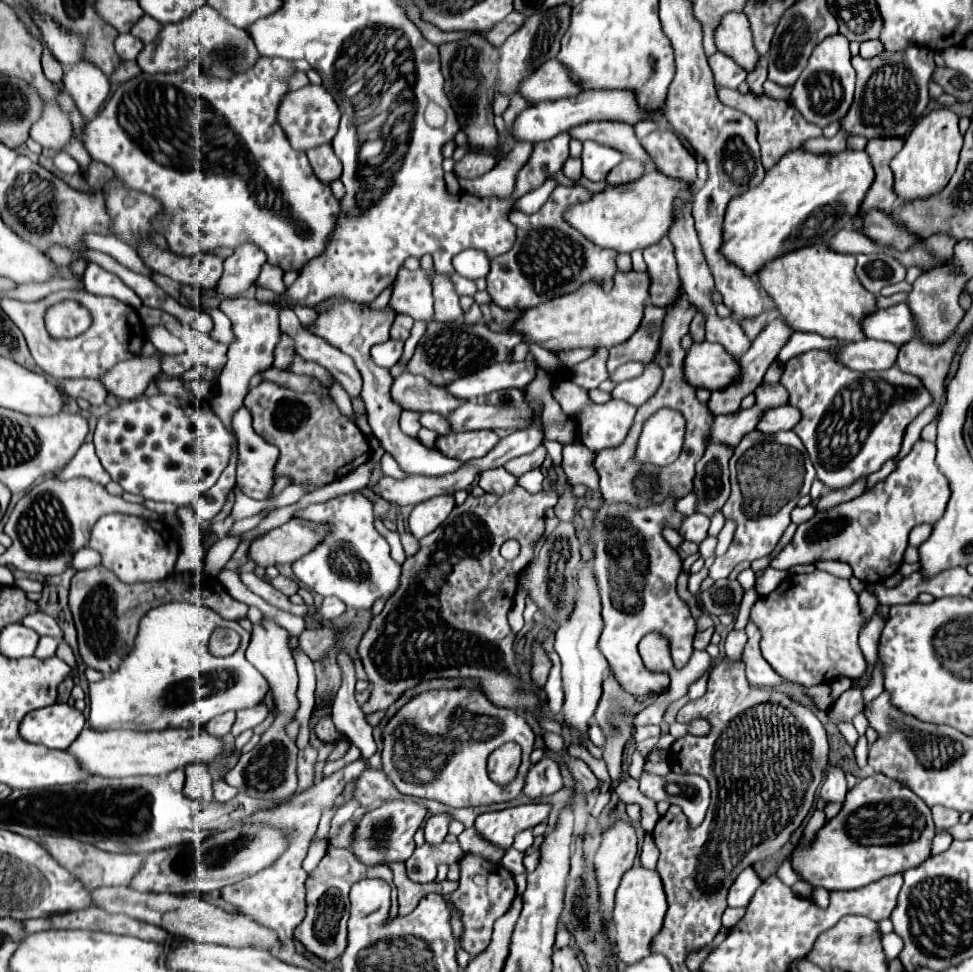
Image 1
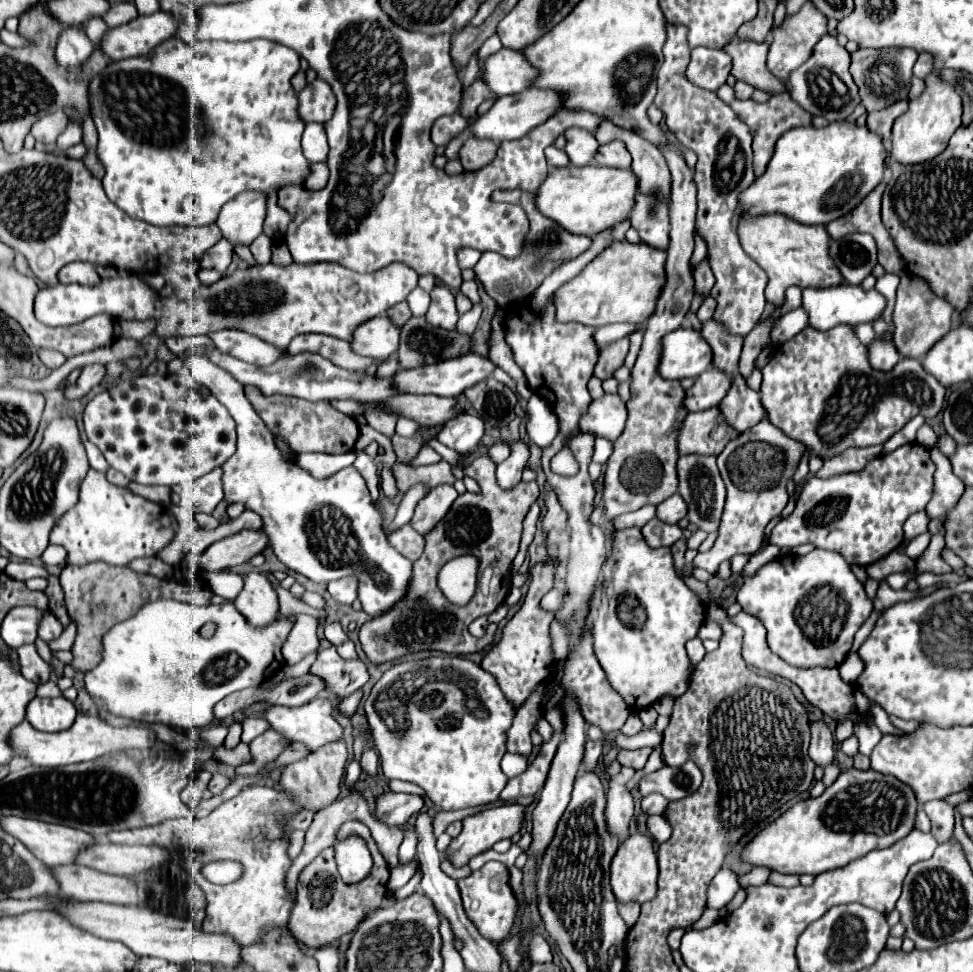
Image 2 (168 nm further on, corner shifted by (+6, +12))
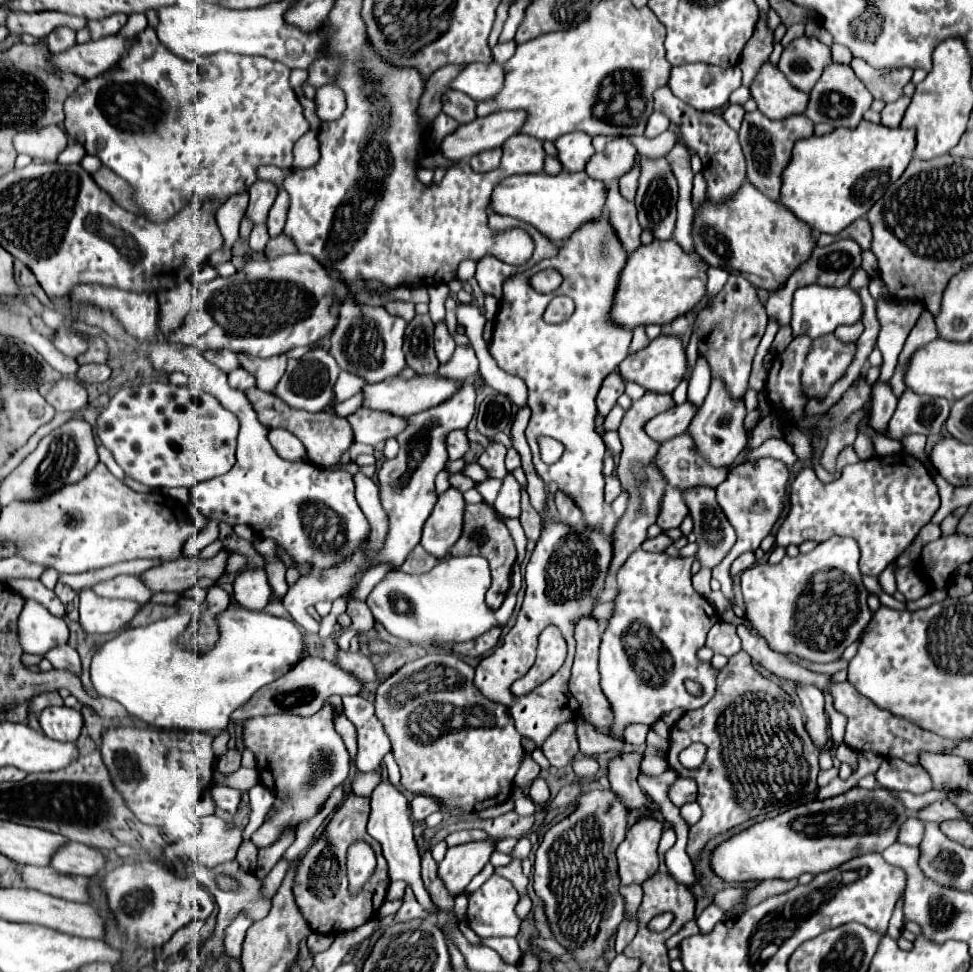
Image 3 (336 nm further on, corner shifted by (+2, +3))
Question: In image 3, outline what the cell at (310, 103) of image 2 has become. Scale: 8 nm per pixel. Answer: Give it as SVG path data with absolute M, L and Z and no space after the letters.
M334 85L320 87L316 91L314 103L316 103L316 115L320 117L320 121L334 121L346 109L344 93L338 87L334 87Z

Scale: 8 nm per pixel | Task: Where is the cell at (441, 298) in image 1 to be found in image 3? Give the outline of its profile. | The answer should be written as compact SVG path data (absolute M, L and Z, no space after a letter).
M446 321L436 323L436 327L434 327L434 343L436 343L436 355L438 355L440 363L446 363L452 357L454 347L456 347L456 343L454 343L448 327L446 327Z

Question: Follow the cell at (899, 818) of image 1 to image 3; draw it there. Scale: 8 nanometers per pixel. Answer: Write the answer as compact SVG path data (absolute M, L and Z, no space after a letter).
M852 787L850 791L832 797L832 799L816 799L804 805L798 805L794 809L788 809L786 813L766 819L762 823L752 825L750 829L740 831L732 839L724 841L712 855L712 869L718 877L722 877L726 883L744 883L744 881L764 881L764 879L798 879L802 873L826 873L842 865L844 861L850 861L856 855L864 853L882 853L888 845L898 841L900 827L908 819L904 803L888 789L876 787L872 791L862 787Z

